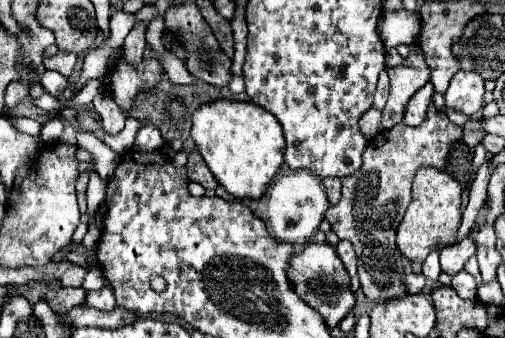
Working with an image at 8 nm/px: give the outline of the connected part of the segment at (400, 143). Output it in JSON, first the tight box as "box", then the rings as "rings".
{"box":[325,104,463,302],"rings":[[[431,104],[421,126],[411,128],[407,124],[397,124],[369,140],[369,146],[363,152],[363,166],[357,170],[357,174],[341,180],[341,200],[327,210],[325,218],[331,222],[331,230],[335,230],[339,240],[349,240],[353,244],[359,258],[361,290],[369,300],[381,302],[407,294],[403,282],[403,256],[397,250],[395,232],[411,200],[413,176],[421,166],[443,170],[453,144],[459,142],[461,136],[463,130],[451,124],[445,114],[437,114],[435,106]]]}

